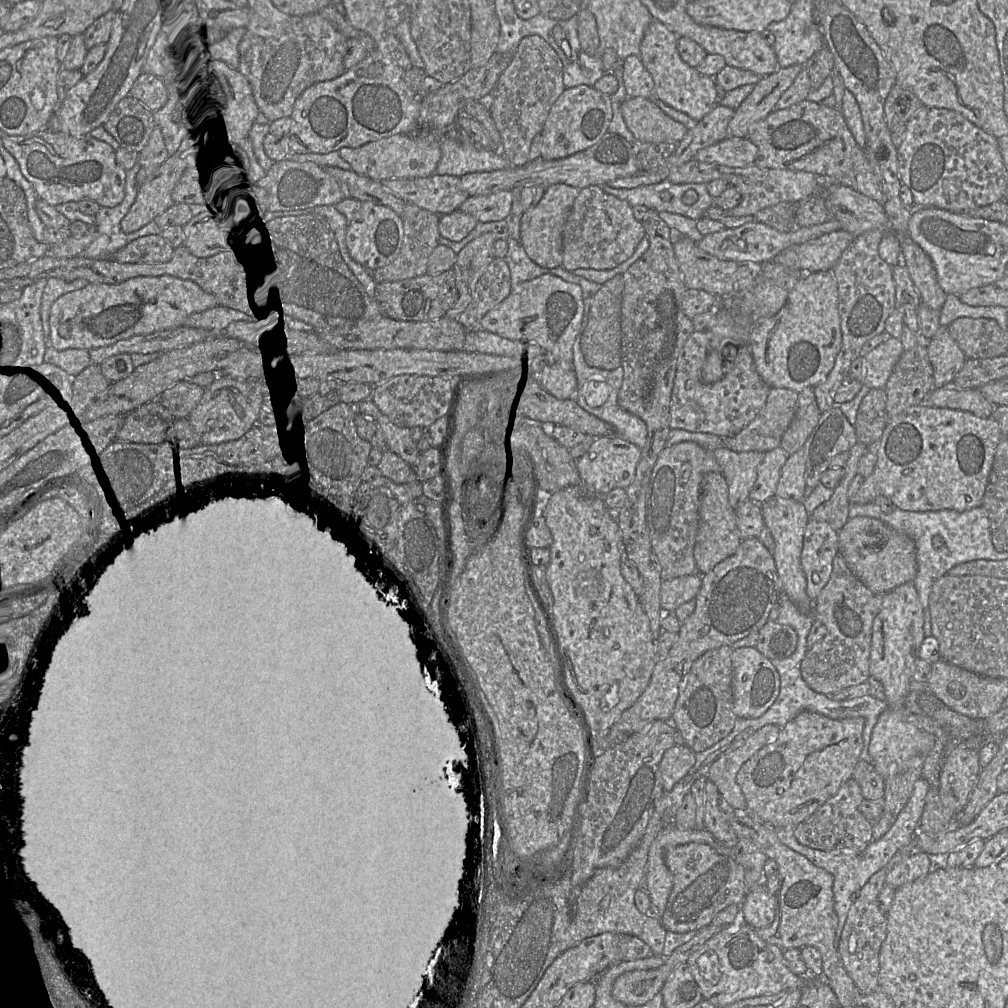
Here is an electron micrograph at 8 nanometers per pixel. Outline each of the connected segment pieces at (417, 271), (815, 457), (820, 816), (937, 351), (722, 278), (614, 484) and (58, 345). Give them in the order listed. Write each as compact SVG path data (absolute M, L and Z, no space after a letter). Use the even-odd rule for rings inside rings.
M405 203L403 220L403 243L398 256L388 265L372 272L375 282L393 282L422 276L427 273L427 264L432 251L438 246L439 221L442 215L430 212L412 203Z
M839 405L821 413L818 424L803 446L806 466L804 497L821 483L821 476L829 469L831 460L840 453L848 453L857 442L855 427Z
M851 777L842 784L838 792L823 803L812 815L793 828L793 835L802 845L822 851L852 849L863 851L872 839L873 823L859 810L864 800L861 787Z
M941 327L927 342L927 350L934 371L934 388L950 384L967 360L947 327Z
M685 236L674 239L673 250L687 289L703 290L717 298L734 293L739 263L706 253Z
M619 436L595 438L589 450L576 462L579 476L588 491L605 496L616 488L627 489L634 481L641 449Z
M169 274L139 276L119 284L89 283L53 302L49 313L49 345L57 350L109 346L133 336L178 327L190 315L216 305L216 297L194 281Z

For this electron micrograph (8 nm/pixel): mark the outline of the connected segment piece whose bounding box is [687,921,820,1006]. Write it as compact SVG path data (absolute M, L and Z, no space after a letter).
M738 921L723 927L721 932L706 941L689 957L687 964L701 990L703 999L716 1006L726 1006L747 998L776 994L785 989L802 988L808 982L820 979L814 978L810 973L804 975L792 973L784 962L783 953L784 950L777 945L761 939L755 929Z

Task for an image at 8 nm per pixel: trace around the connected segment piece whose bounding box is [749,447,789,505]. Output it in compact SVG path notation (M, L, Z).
M780 447L764 453L764 458L758 467L756 482L749 495L752 502L761 505L775 497L782 468L788 456Z

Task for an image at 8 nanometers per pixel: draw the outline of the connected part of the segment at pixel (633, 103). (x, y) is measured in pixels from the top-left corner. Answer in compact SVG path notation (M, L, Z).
M627 97L620 111L635 140L678 144L688 129L665 114L654 99Z

